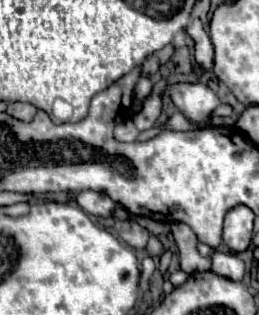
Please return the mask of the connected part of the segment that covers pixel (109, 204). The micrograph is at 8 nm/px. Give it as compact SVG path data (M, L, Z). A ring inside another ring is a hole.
M85 190L77 194L77 204L93 216L101 216L101 218L111 218L115 204L107 194L101 192L93 192L93 190Z

